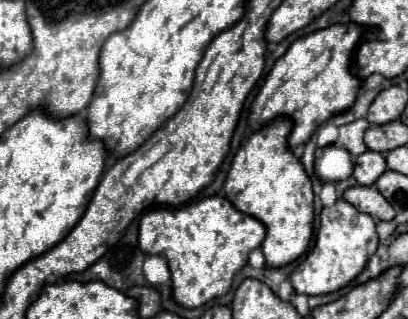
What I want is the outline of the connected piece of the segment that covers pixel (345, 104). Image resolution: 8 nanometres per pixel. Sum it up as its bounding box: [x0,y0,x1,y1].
[249,23,375,147]

